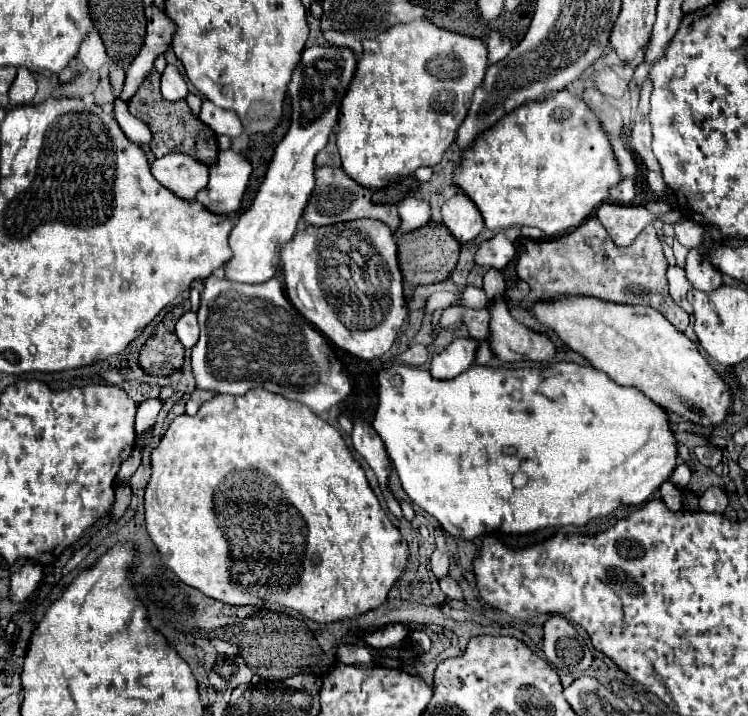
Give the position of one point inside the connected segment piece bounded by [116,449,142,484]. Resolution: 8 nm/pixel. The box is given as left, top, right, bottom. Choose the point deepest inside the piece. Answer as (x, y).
(129, 466)

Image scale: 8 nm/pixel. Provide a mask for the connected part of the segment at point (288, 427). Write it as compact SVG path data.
M252 389L242 397L216 395L214 399L206 401L196 415L184 413L170 423L164 439L160 439L158 447L152 451L150 463L152 463L152 477L144 493L146 531L152 543L156 545L164 565L172 569L180 581L184 581L190 587L196 587L198 591L204 591L204 595L216 601L228 605L260 605L262 601L262 603L294 609L296 613L316 623L336 623L378 609L388 599L388 593L394 587L394 583L398 583L406 573L408 557L410 557L408 543L400 537L400 531L382 511L376 495L372 493L366 481L364 469L346 447L342 435L302 403L290 401L266 389Z

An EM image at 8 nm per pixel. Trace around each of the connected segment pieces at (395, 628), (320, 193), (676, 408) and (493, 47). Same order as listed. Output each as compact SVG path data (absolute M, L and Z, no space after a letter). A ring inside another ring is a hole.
M396 623L396 625L388 625L384 629L378 629L374 633L366 633L364 635L364 641L370 645L370 647L376 647L376 649L384 649L384 647L390 647L390 645L398 645L404 637L406 637L406 627Z
M320 167L316 169L316 187L312 191L312 197L304 209L302 219L308 225L334 225L334 223L344 223L344 221L354 221L354 219L378 219L382 223L386 223L388 227L392 227L392 231L398 227L400 219L398 219L398 211L396 205L380 205L380 203L372 203L372 193L370 189L358 185L356 181L352 181L342 169L334 169L334 167Z
M566 297L552 303L538 303L530 309L530 315L552 327L558 337L570 349L584 355L592 367L604 371L618 385L640 389L666 411L678 413L700 427L724 425L732 415L732 389L710 367L706 357L698 351L698 345L652 307Z
M492 31L488 35L488 41L486 43L488 43L488 59L490 59L490 63L498 63L512 49L512 43L502 33L498 33L498 31Z

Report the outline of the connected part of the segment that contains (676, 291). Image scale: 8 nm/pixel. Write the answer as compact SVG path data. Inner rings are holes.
M670 265L668 271L666 271L666 279L668 279L668 285L670 285L670 297L686 311L686 313L692 313L692 307L690 303L686 301L686 291L692 287L686 279L686 273L682 267L678 265Z

